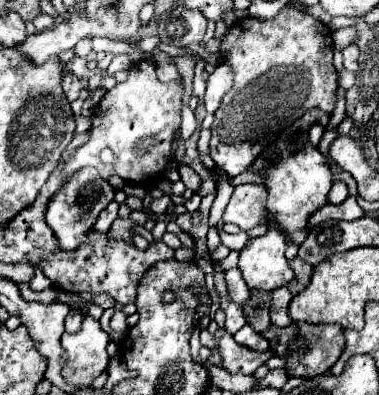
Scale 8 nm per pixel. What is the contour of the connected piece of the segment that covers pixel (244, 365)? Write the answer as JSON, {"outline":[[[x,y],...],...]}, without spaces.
{"outline":[[[224,331],[224,335],[220,337],[218,347],[220,347],[222,361],[224,361],[224,369],[230,373],[254,375],[254,371],[272,357],[270,349],[260,353],[260,351],[252,351],[252,349],[244,347],[244,345],[238,345],[234,341],[234,337],[228,335],[228,331]]]}

